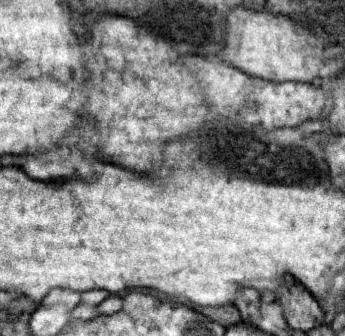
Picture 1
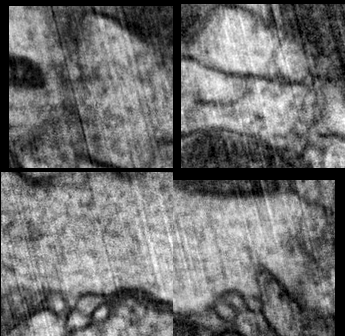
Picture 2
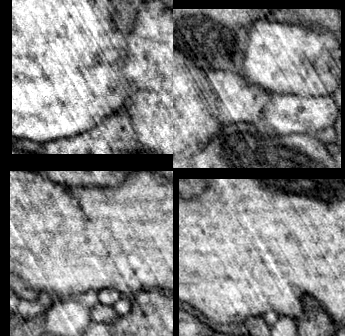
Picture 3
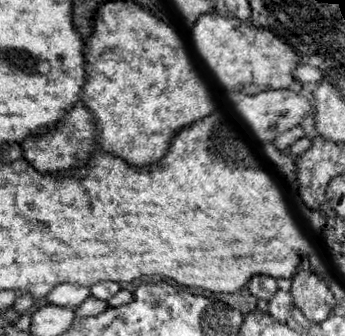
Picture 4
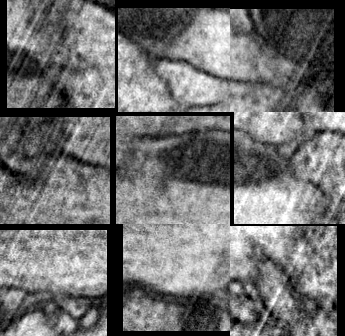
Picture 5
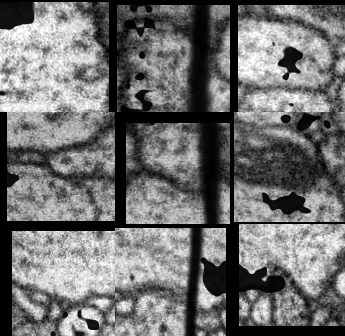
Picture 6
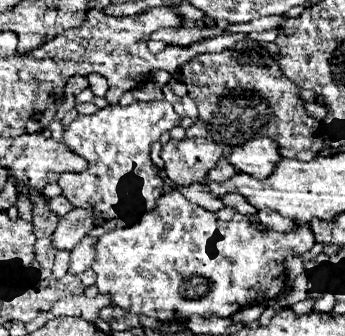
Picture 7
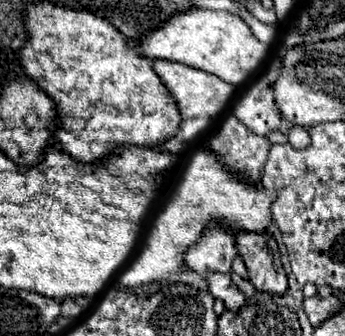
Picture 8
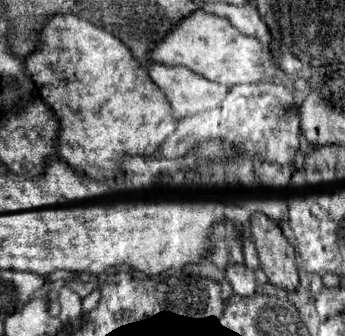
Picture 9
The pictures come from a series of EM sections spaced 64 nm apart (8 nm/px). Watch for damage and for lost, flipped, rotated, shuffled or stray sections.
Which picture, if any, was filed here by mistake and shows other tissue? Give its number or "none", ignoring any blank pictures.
7

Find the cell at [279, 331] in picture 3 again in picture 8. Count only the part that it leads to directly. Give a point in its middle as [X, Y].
[221, 288]

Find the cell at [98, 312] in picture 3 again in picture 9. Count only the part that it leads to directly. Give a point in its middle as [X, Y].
[71, 303]

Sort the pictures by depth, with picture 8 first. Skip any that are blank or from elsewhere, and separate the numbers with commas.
8, 9, 5, 2, 4, 1, 6, 3

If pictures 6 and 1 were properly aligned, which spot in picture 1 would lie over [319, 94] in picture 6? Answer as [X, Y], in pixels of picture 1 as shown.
[322, 89]

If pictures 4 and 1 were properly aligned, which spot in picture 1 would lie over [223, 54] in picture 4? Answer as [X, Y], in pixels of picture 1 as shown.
[242, 42]

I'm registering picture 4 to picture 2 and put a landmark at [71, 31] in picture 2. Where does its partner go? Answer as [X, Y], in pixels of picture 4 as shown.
[74, 19]

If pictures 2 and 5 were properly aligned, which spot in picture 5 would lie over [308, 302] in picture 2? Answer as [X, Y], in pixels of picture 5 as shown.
[310, 292]

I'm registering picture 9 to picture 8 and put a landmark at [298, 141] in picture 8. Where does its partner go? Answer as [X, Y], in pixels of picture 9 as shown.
[313, 170]

